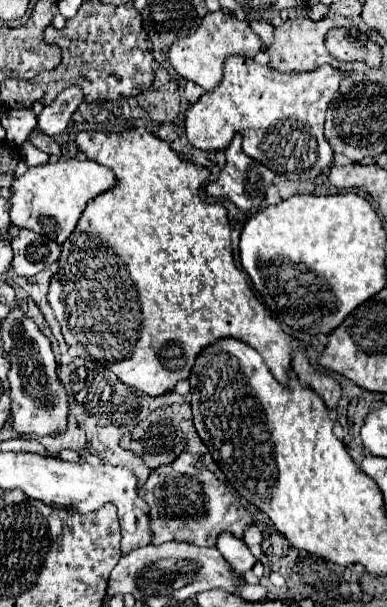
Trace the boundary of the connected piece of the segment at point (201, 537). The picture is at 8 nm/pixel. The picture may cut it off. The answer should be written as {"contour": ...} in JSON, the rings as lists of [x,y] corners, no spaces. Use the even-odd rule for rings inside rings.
{"contour":[[[189,453],[177,457],[171,465],[155,469],[139,493],[151,505],[153,545],[185,541],[197,547],[213,547],[221,531],[231,531],[235,537],[243,537],[245,527],[251,525],[249,511],[241,507],[227,485]]]}

